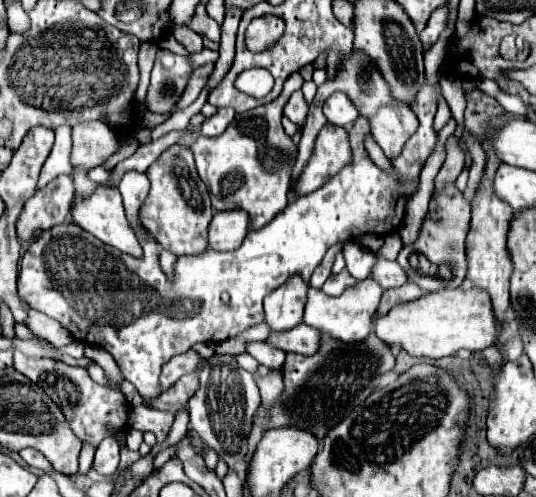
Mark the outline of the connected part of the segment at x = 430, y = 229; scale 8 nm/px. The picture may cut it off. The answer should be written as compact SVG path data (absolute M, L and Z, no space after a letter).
M447 185L437 197L437 211L433 215L429 213L427 219L423 221L419 239L413 245L403 247L399 257L397 257L397 263L407 273L409 281L413 281L421 287L421 275L417 271L417 265L419 265L419 255L423 253L433 265L449 267L451 279L447 281L447 287L459 287L465 279L465 237L467 237L467 231L469 231L469 221L471 221L469 201L465 201L463 193L457 191L455 185Z

